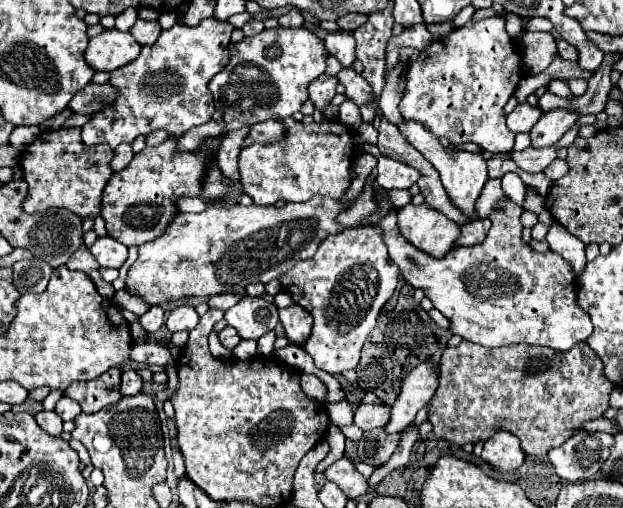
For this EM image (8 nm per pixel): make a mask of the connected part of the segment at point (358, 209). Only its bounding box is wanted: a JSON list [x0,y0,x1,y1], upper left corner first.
[336,187,592,351]

